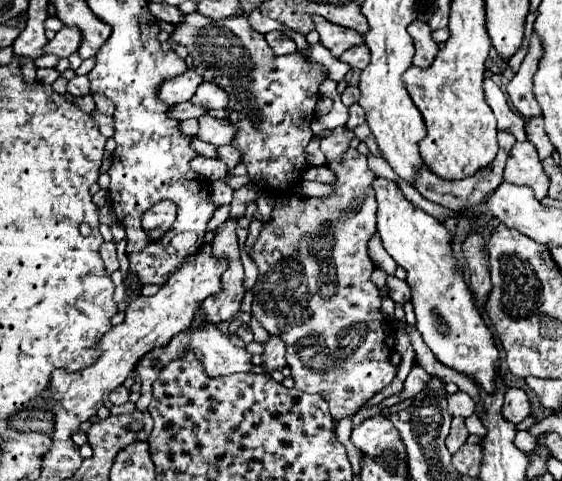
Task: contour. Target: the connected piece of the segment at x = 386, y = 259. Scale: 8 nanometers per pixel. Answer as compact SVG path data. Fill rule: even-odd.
M375 235L375 237L369 241L369 257L371 257L371 261L373 261L377 267L381 267L383 271L387 271L389 275L395 273L397 263L395 263L395 261L387 255L387 251L383 249L383 245L381 245L381 241L379 241L379 235Z

